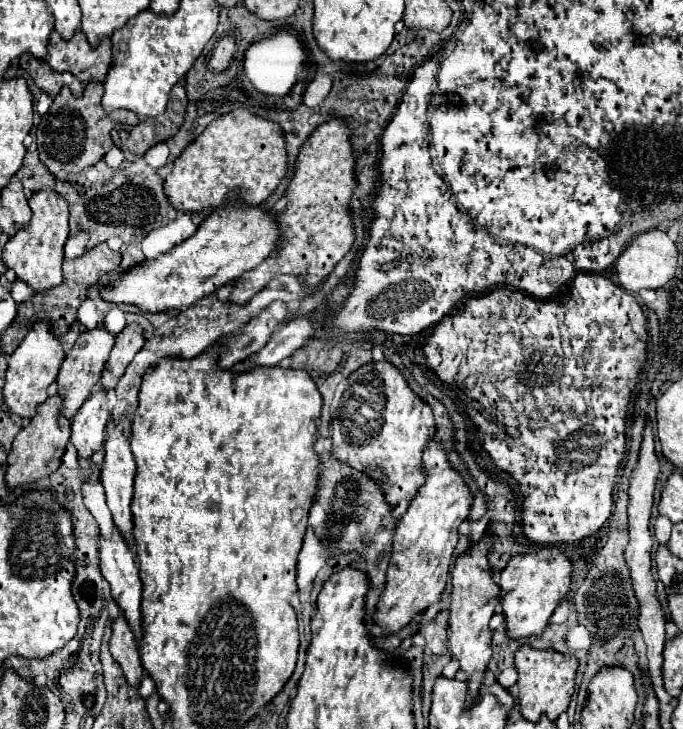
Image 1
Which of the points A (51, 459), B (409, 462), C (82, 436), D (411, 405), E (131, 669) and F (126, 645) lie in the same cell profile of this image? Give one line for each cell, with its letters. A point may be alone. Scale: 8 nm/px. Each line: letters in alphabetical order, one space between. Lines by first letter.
A
B D
C
E F

